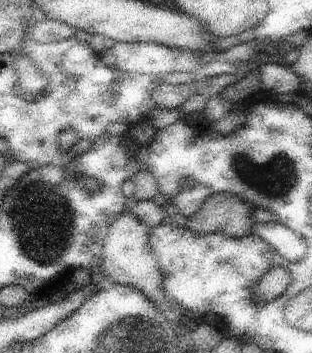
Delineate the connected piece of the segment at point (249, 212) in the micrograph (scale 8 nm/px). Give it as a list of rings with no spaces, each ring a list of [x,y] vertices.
[[[226,192],[212,194],[189,218],[185,228],[194,234],[215,233],[225,239],[248,237],[256,225],[252,218],[254,210],[254,204],[244,202],[240,196]]]

